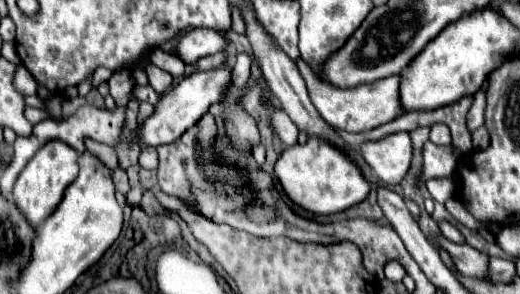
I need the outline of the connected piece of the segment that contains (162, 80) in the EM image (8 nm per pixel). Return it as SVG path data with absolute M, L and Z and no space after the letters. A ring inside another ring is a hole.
M148 65L148 67L146 67L146 75L148 75L148 85L150 85L156 93L164 93L164 91L172 85L170 75L166 75L164 71L156 69L154 65Z

